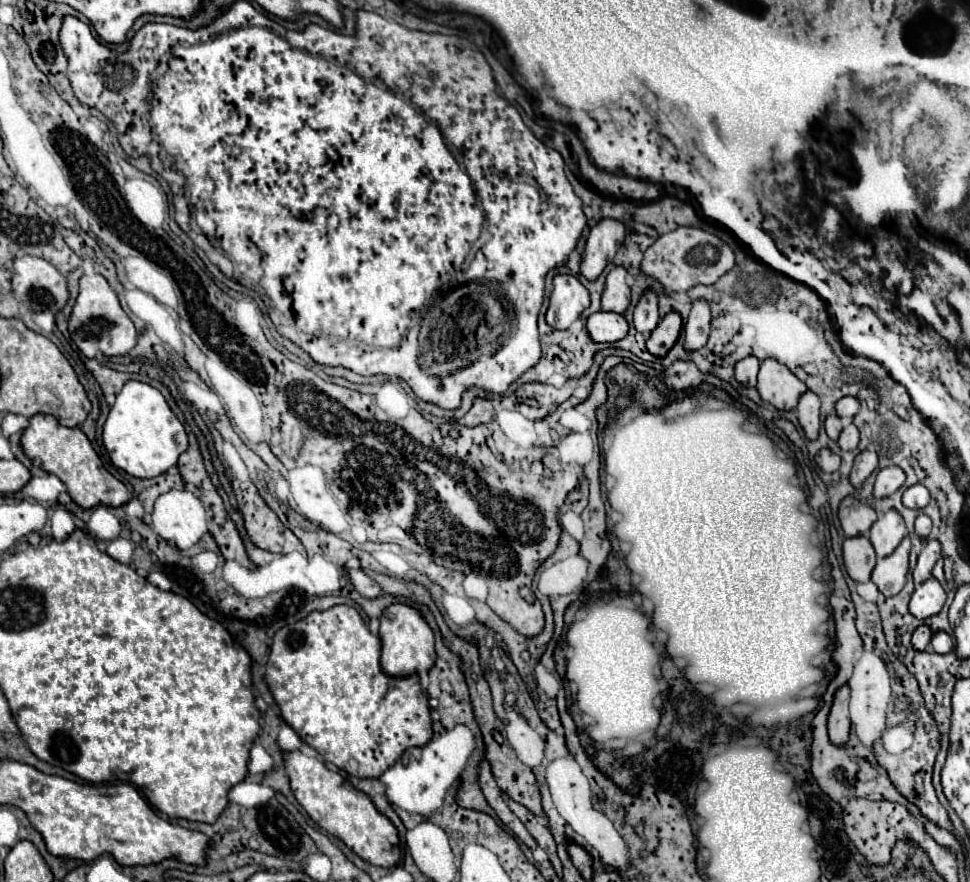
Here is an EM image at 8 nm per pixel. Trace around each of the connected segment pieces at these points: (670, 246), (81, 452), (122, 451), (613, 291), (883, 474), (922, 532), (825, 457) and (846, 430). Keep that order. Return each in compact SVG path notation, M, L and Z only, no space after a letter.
M677 227L675 231L661 235L645 251L645 259L641 263L643 273L659 279L667 293L669 291L683 293L689 287L699 285L699 283L713 285L721 275L725 275L733 267L735 267L733 249L717 235L703 231L699 227Z
M33 415L29 427L23 431L21 447L33 465L57 475L67 485L71 499L83 509L93 509L95 505L123 507L131 499L127 487L103 467L91 441L79 427L61 427L53 415Z
M127 381L105 421L103 445L115 467L133 477L149 479L173 467L179 455L185 453L189 439L185 427L175 417L161 391L143 381Z
M613 267L607 275L605 281L605 291L601 297L601 309L603 311L615 311L615 313L623 313L631 301L631 291L625 285L625 277L627 277L627 269L625 267Z
M891 465L891 467L885 467L877 473L877 479L875 479L875 497L881 499L881 497L889 497L891 493L895 493L901 485L905 483L905 473L901 467L897 465Z
M919 513L915 519L915 533L919 537L927 537L929 531L931 531L931 519L925 513Z
M821 449L815 455L815 461L821 467L821 471L837 471L839 469L839 463L841 463L839 455L835 455L831 449Z
M847 423L847 425L843 427L843 431L841 431L837 443L839 443L839 447L841 447L843 451L855 449L857 443L859 443L859 429L857 429L853 423Z

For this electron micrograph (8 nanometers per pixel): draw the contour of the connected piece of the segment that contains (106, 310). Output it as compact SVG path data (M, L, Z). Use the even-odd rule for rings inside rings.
M83 275L79 279L79 297L69 319L69 333L85 357L95 357L99 351L107 357L125 355L137 343L133 321L121 309L119 299L103 275Z

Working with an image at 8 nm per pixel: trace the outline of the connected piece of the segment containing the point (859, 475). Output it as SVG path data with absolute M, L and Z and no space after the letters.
M865 449L855 457L853 471L851 471L851 483L855 487L861 487L861 483L875 471L877 467L877 453L873 449Z

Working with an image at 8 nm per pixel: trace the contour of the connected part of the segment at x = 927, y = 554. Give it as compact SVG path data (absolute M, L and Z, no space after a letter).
M929 539L925 543L923 551L917 557L917 567L913 571L915 583L921 583L921 581L925 581L931 575L931 569L935 565L935 561L939 559L939 555L941 555L941 543L937 539Z

